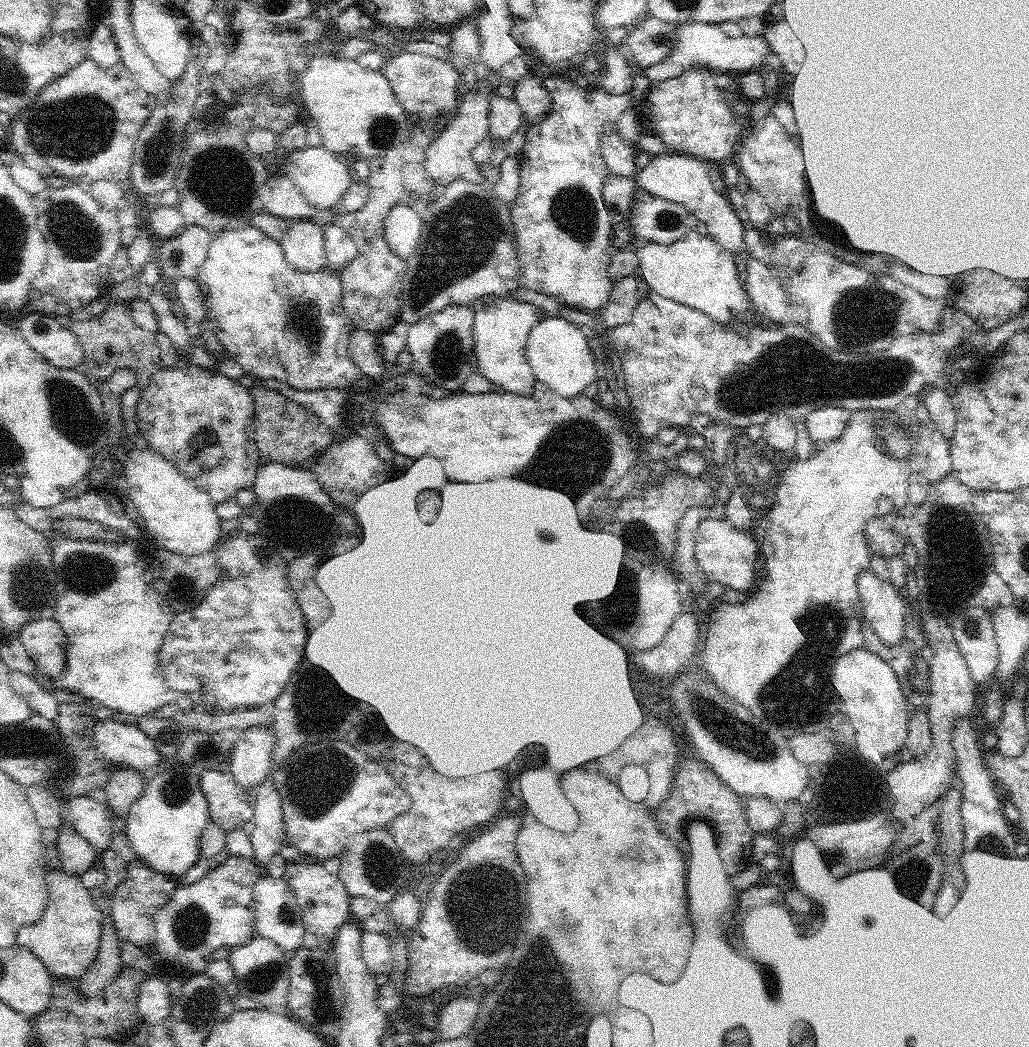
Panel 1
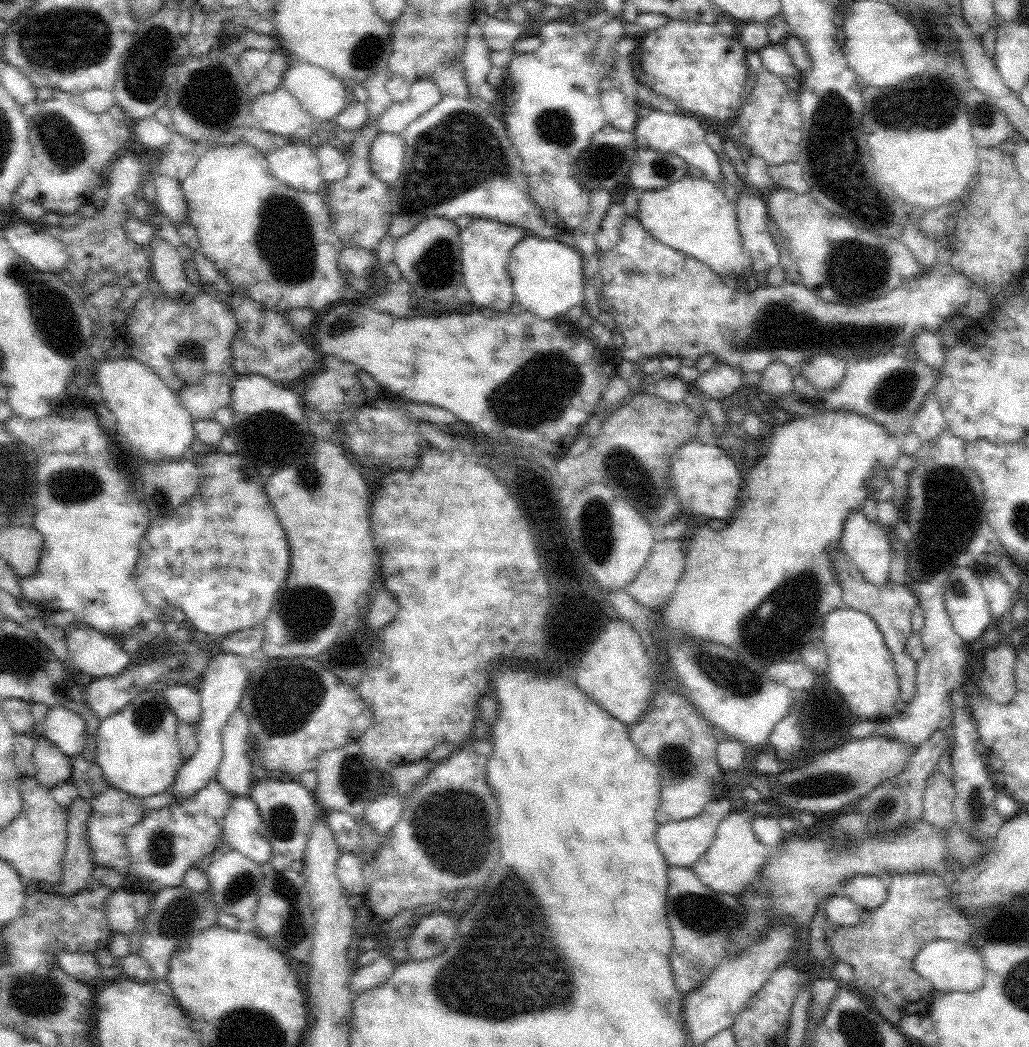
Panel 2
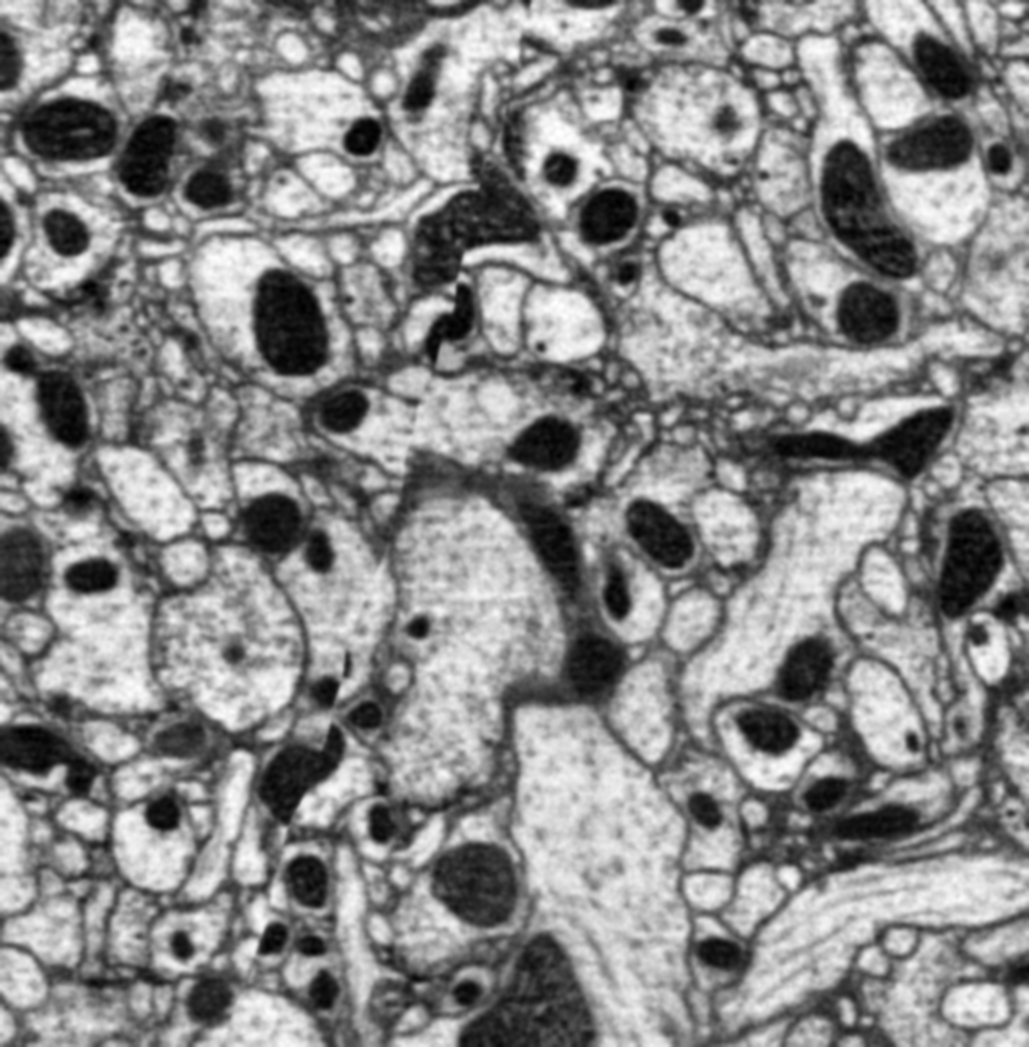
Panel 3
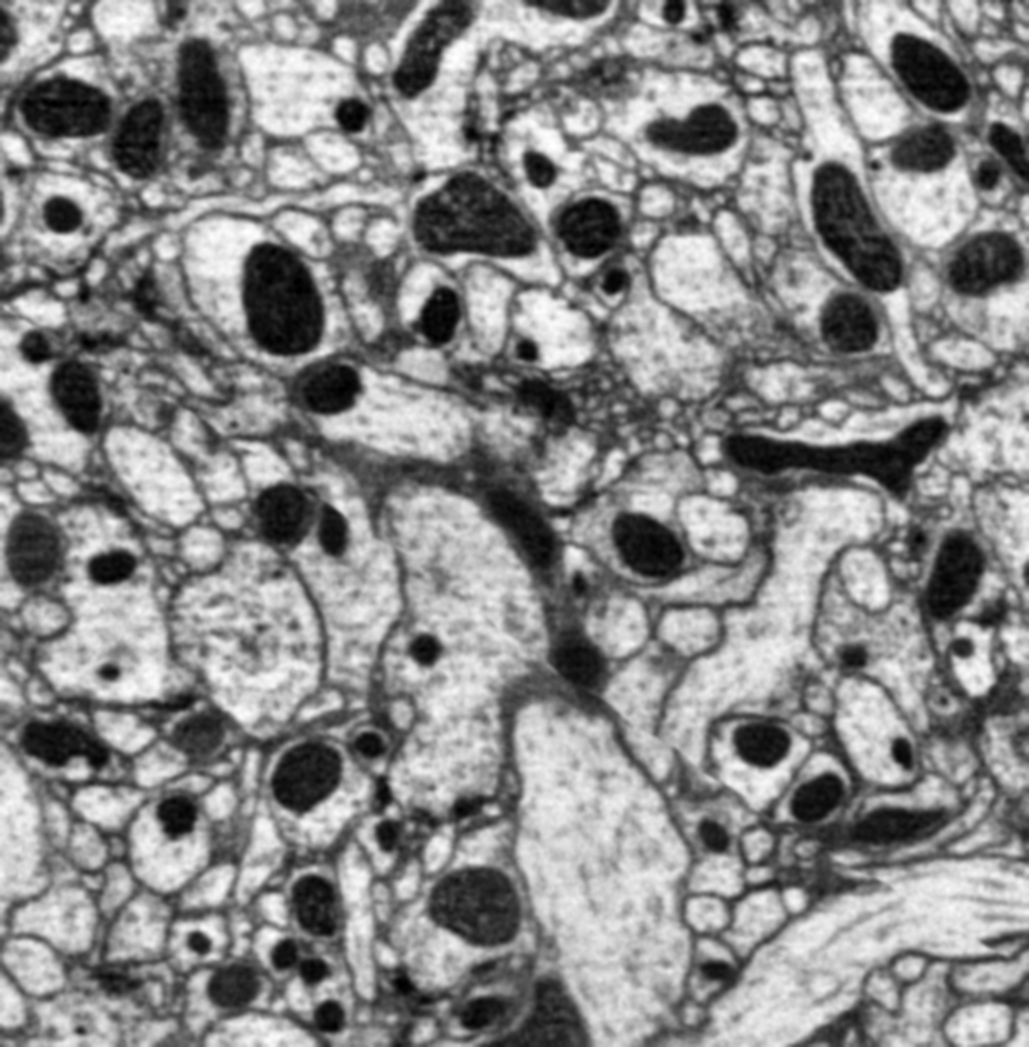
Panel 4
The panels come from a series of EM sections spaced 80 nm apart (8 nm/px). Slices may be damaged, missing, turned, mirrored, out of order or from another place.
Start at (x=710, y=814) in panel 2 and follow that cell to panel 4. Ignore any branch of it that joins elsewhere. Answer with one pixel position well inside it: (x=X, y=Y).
(x=704, y=915)

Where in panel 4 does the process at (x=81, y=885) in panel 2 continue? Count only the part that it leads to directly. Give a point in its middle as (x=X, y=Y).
(x=120, y=887)

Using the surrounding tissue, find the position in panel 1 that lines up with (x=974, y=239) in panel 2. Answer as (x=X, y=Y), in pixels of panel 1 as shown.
(x=977, y=284)

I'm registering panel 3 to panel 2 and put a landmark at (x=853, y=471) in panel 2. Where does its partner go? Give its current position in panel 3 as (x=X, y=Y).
(x=872, y=515)

